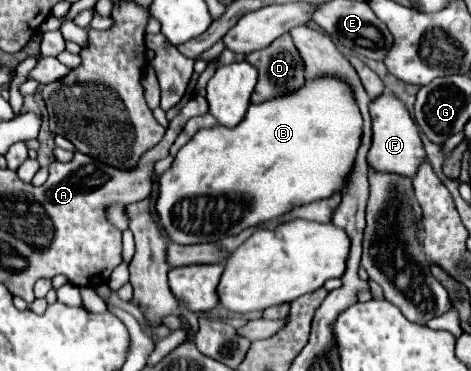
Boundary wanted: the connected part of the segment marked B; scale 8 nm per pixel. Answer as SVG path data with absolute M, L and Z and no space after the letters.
M337 76L305 80L301 88L285 96L249 104L245 118L235 128L213 126L199 130L175 156L171 168L161 176L157 214L169 238L177 244L219 242L245 228L261 226L281 218L297 206L341 194L347 186L357 148L361 144L361 114L353 90Z

